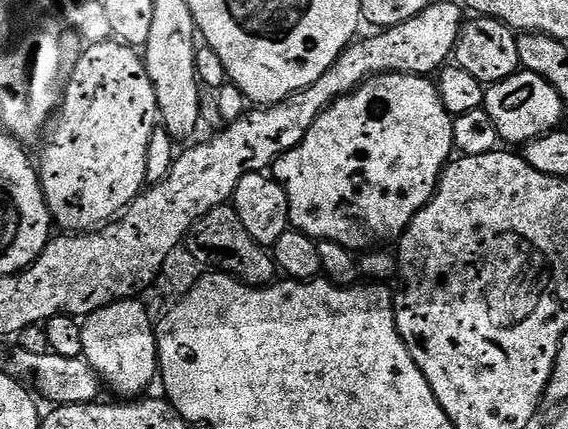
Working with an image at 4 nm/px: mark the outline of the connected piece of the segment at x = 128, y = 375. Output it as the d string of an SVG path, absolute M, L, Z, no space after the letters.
M139 299L116 300L102 310L92 312L82 320L82 350L83 357L89 366L99 375L101 381L112 392L117 392L120 398L140 398L158 376L158 361L156 358L156 330L147 303L139 304Z

